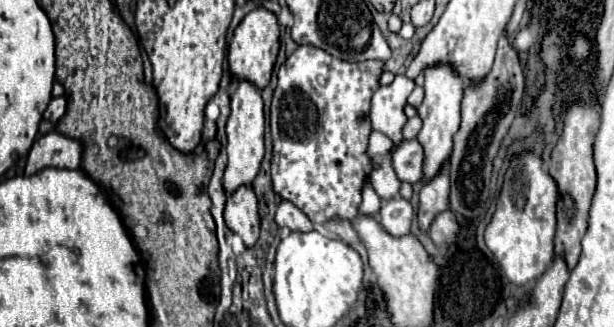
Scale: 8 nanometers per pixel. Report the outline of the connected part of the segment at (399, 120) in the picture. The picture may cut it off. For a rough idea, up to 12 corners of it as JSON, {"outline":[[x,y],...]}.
{"outline":[[395,75],[371,99],[371,127],[403,143],[403,107],[415,83]]}

